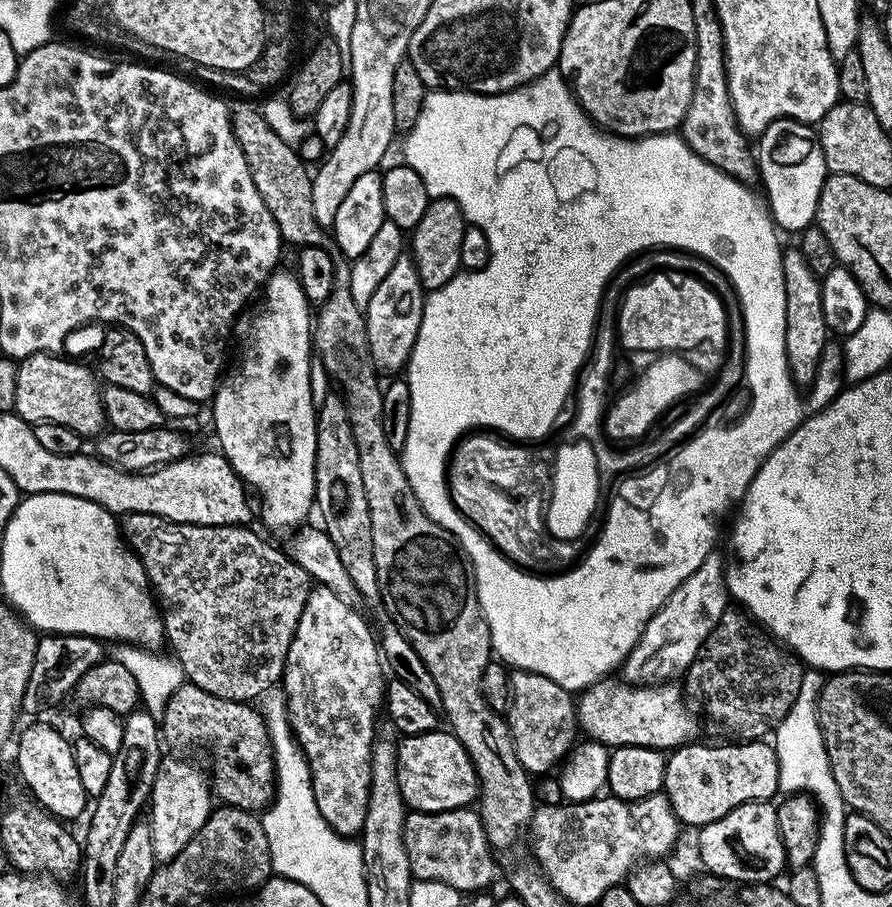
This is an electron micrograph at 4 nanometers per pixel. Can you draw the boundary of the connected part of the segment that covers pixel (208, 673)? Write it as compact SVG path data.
M137 512L127 513L122 520L128 547L139 556L147 583L149 580L156 587L170 652L180 663L187 683L206 690L206 694L241 702L259 701L281 683L284 659L312 589L311 576L304 567L250 529L245 525L176 524Z

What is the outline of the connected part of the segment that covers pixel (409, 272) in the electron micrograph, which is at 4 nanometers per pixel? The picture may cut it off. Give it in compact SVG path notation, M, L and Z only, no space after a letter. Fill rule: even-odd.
M411 255L400 256L390 269L390 274L386 274L384 281L379 284L378 290L374 290L374 298L370 298L370 302L363 309L366 338L370 346L372 365L376 367L377 373L400 374L407 369L414 342L418 338L418 326L422 326L425 295L424 283L420 280Z

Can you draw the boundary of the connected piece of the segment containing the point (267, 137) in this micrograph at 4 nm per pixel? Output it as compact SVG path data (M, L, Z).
M240 104L236 108L235 105L231 114L236 141L242 146L242 154L246 154L246 166L250 166L254 186L258 186L262 202L266 202L266 210L270 210L270 214L274 214L274 222L278 222L281 241L293 240L296 246L324 244L325 229L314 218L312 172L309 165L301 160L293 145L284 142L267 125L259 107Z

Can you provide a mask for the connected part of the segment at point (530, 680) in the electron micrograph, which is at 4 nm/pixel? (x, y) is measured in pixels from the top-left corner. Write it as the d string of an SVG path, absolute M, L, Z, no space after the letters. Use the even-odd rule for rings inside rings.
M515 669L511 674L512 702L506 713L508 728L511 730L511 736L514 738L515 754L522 763L529 775L538 776L552 769L557 762L561 763L575 745L576 732L578 733L578 721L576 719L575 697L564 687L558 686L545 675L534 674L533 672Z

